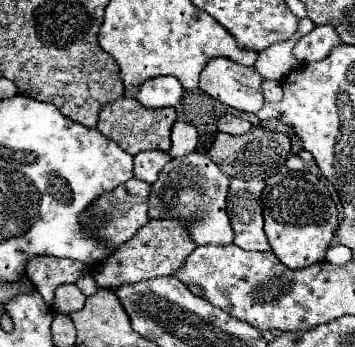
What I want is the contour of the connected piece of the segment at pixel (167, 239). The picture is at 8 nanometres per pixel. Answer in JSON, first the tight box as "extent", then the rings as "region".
{"extent":[93,219,197,289],"region":[[[149,219],[129,241],[125,241],[107,261],[103,261],[93,271],[97,285],[107,289],[119,289],[125,283],[137,283],[159,275],[175,275],[189,257],[189,253],[197,247],[185,223],[185,219]]]}

